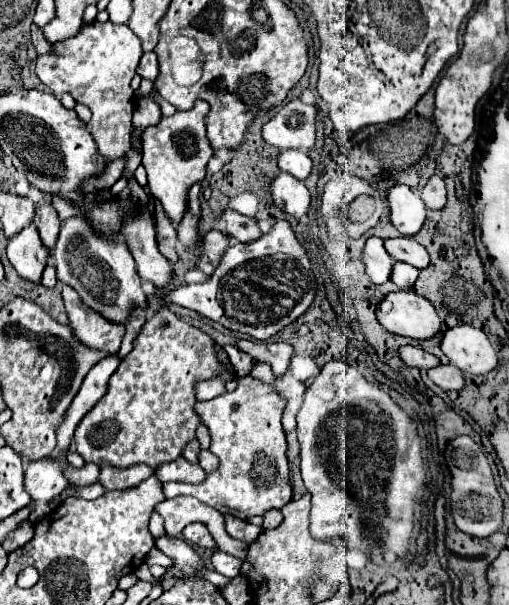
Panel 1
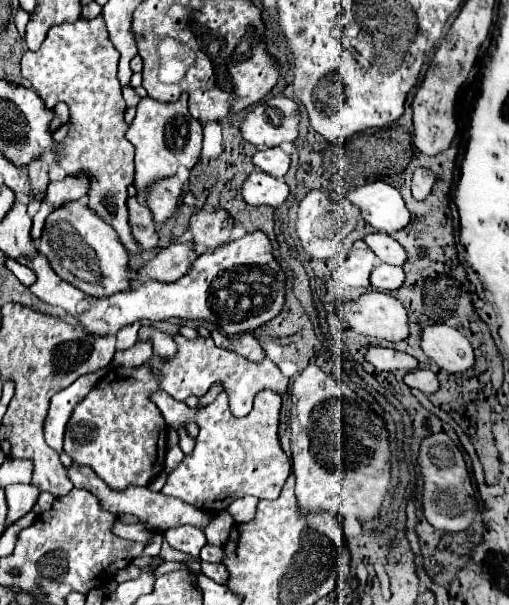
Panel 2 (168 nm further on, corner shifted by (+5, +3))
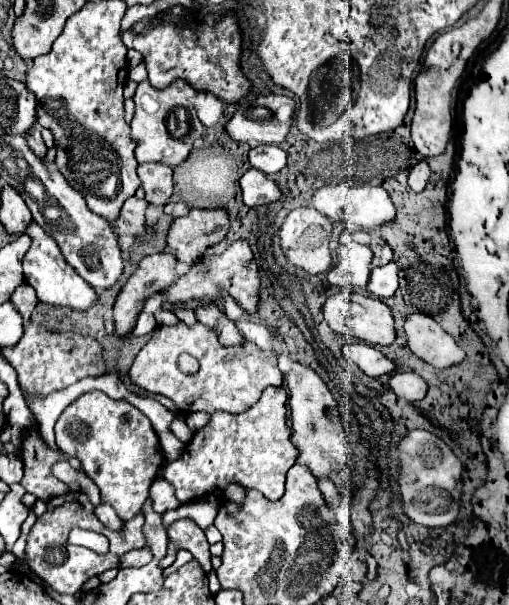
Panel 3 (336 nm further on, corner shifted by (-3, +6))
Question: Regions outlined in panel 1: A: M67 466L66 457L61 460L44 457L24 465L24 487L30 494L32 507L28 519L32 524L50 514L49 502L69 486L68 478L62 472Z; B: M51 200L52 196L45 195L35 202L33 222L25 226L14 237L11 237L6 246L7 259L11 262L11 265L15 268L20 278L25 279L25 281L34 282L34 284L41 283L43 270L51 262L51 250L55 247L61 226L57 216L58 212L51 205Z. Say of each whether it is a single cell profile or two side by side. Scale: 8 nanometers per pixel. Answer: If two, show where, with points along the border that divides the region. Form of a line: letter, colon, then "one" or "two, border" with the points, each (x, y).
A: one
B: two, border (31, 223), (36, 228), (40, 240), (50, 250)

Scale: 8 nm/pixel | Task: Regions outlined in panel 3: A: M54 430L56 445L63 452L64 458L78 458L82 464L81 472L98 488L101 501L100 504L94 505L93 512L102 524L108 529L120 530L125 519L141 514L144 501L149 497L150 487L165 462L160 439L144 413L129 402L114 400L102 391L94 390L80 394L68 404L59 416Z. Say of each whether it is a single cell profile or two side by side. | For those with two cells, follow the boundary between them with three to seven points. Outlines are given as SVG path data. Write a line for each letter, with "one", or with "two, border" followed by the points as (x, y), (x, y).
A: two, border (101, 501), (106, 502), (123, 520)

